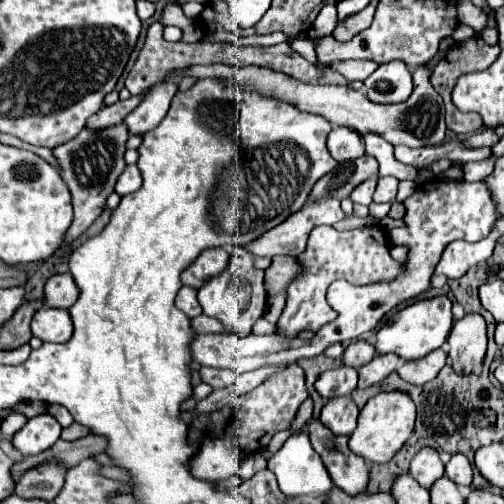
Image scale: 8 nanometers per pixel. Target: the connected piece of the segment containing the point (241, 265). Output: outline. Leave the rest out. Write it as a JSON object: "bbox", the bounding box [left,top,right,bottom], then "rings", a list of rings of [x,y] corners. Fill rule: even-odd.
{"bbox":[197,247,267,335],"rings":[[[235,247],[229,259],[229,267],[217,275],[211,277],[199,291],[197,291],[197,299],[203,307],[205,315],[217,317],[223,321],[223,325],[227,327],[227,331],[237,333],[237,335],[249,335],[253,323],[263,317],[265,307],[267,307],[267,293],[263,287],[263,269],[255,269],[253,265],[253,253],[249,253],[245,247]],[[237,281],[237,287],[235,287]]]}

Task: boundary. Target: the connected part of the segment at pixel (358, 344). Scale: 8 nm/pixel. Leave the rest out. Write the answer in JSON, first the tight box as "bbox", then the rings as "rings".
{"bbox":[343,341,375,367],"rings":[[[355,341],[351,343],[345,353],[343,353],[343,365],[345,367],[363,367],[365,363],[369,363],[375,357],[375,347],[369,345],[367,341]]]}

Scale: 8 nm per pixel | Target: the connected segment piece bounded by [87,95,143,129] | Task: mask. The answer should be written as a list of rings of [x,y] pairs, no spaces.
[[[137,95],[137,97],[131,97],[127,101],[117,101],[113,105],[103,105],[89,121],[87,121],[87,127],[89,129],[105,129],[105,127],[111,127],[111,125],[117,125],[125,119],[125,115],[129,111],[133,111],[139,101],[141,101],[143,95]]]

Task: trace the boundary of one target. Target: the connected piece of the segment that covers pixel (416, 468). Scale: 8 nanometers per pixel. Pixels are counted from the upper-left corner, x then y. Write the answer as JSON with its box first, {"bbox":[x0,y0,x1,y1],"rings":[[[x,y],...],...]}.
{"bbox":[409,447,445,489],"rings":[[[423,447],[413,457],[409,473],[421,487],[429,489],[437,479],[441,479],[445,475],[445,467],[443,467],[443,461],[435,449]]]}

